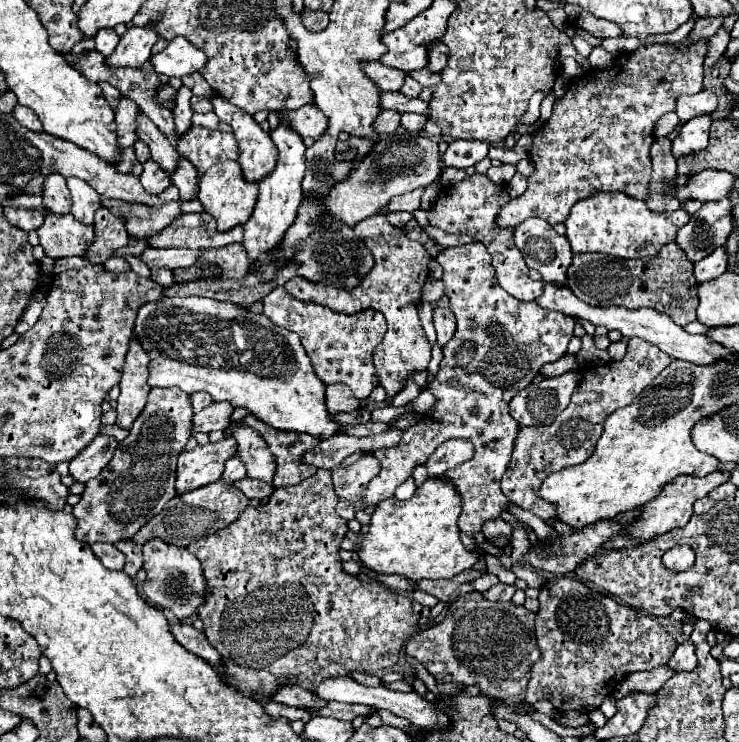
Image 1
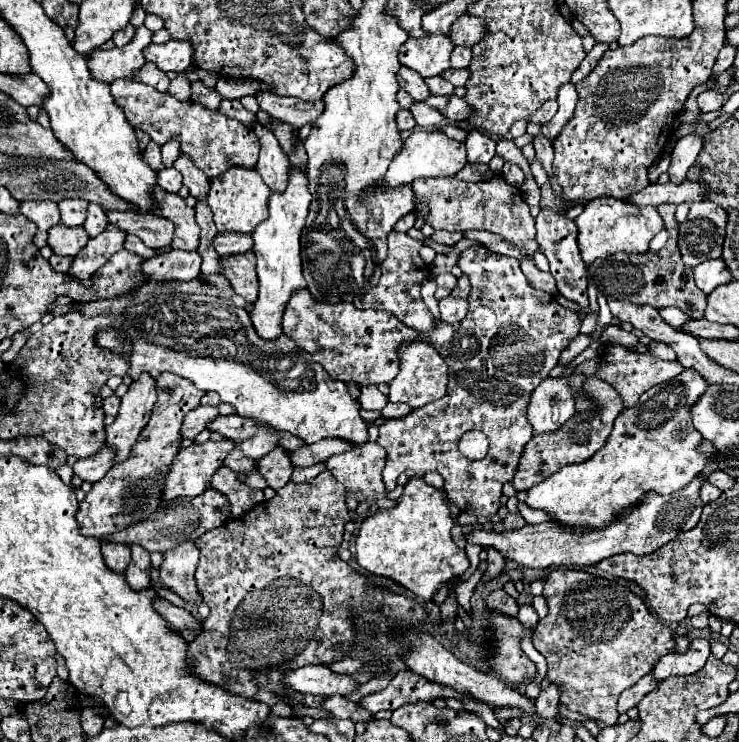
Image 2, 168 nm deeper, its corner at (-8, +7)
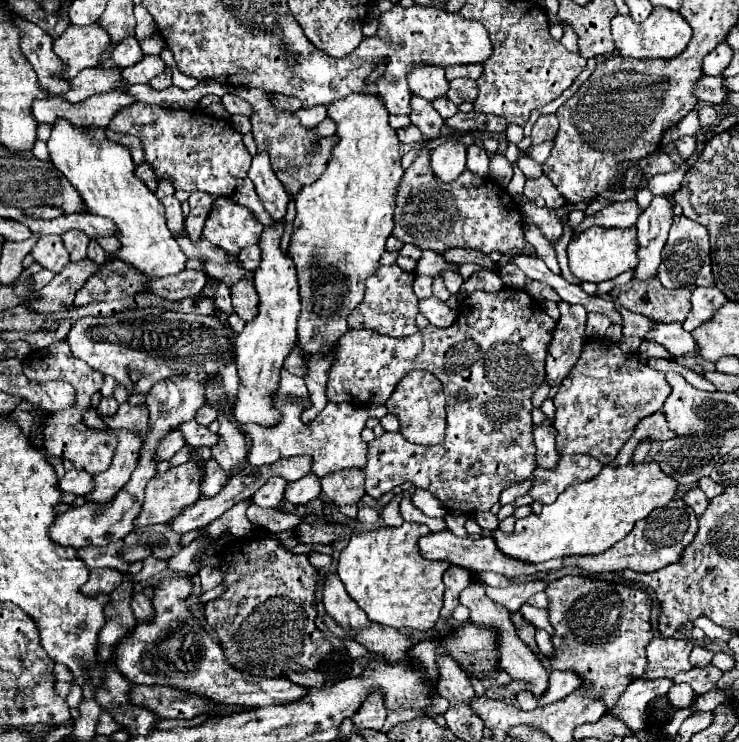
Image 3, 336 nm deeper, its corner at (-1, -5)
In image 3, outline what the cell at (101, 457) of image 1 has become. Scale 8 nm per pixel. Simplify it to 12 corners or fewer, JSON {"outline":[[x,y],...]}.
{"outline":[[68,470],[56,484],[60,492],[84,496],[94,488],[92,474]]}

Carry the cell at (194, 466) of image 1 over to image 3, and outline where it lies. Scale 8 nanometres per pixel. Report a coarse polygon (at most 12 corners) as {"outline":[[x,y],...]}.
{"outline":[[186,462],[146,484],[134,526],[162,524],[200,498],[202,470]]}

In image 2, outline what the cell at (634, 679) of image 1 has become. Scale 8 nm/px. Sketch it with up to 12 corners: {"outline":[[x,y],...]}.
{"outline":[[647,674],[623,690],[617,702],[619,714],[637,706],[659,682]]}

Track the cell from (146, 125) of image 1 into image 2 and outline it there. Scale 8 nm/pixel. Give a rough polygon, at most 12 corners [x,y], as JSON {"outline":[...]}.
{"outline":[[183,152],[173,168],[197,200],[207,196],[209,178]]}

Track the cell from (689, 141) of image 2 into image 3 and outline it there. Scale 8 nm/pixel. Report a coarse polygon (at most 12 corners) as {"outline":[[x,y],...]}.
{"outline":[[656,196],[636,222],[636,280],[650,280],[672,226],[672,204]]}

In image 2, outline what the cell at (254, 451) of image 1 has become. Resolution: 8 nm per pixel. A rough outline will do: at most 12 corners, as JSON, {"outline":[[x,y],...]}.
{"outline":[[281,446],[257,462],[261,476],[275,490],[293,472],[291,458]]}

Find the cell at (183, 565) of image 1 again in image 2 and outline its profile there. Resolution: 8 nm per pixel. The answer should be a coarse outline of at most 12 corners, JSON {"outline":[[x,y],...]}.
{"outline":[[183,542],[163,554],[159,580],[185,602],[197,602],[199,550]]}

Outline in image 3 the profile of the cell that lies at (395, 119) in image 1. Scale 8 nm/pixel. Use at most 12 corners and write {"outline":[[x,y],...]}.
{"outline":[[414,124],[398,128],[396,134],[402,144],[418,144],[422,132]]}

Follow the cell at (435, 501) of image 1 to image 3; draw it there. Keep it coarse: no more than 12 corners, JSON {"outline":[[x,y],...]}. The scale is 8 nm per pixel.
{"outline":[[426,524],[350,536],[338,558],[370,622],[434,630],[450,564]]}

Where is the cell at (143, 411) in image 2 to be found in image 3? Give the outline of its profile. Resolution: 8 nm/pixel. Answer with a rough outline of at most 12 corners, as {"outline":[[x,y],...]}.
{"outline":[[118,430],[112,466],[94,476],[86,502],[108,504],[130,480],[140,438]]}

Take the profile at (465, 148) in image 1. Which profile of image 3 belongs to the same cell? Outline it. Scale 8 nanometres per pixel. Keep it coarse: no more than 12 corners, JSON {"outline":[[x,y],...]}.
{"outline":[[482,146],[468,148],[468,168],[488,176],[490,156]]}

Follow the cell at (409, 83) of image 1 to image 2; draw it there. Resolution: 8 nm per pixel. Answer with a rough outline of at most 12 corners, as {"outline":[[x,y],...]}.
{"outline":[[441,76],[425,78],[431,94],[453,94]]}

